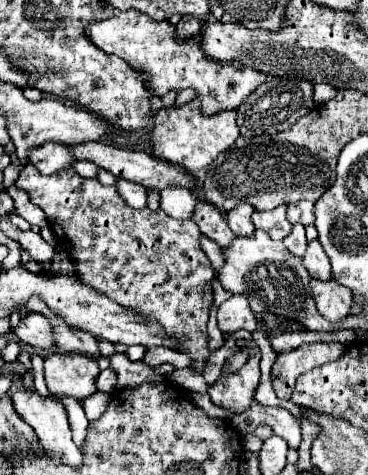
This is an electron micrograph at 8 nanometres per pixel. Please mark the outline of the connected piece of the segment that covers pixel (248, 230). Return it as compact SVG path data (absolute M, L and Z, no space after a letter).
M240 204L238 208L234 208L234 210L230 210L226 214L226 222L230 224L230 228L238 236L252 236L254 230L256 230L254 224L252 224L252 220L250 220L252 212L254 212L254 208L250 204Z

